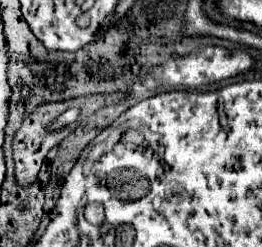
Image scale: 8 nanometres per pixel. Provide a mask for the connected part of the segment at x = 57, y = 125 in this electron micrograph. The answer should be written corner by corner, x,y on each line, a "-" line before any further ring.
68,109
64,113
62,113
59,117
54,119
49,127
48,131
57,131
60,130
61,128
70,125
74,123
78,116
80,114
80,111
77,111
77,109

